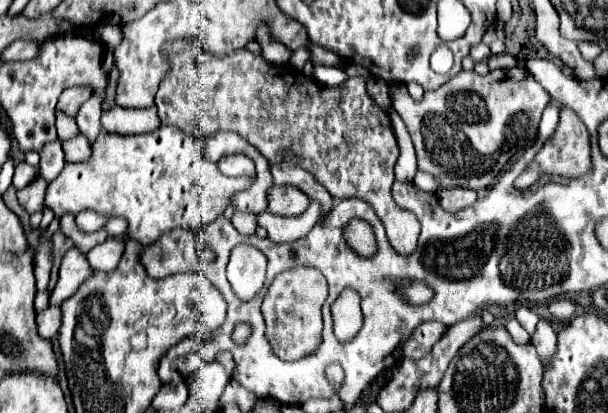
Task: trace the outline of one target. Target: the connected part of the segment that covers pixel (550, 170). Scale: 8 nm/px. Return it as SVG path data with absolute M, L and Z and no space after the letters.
M561 108L559 126L557 126L555 134L543 144L539 156L529 164L529 168L516 179L515 188L525 191L529 186L533 186L541 176L563 176L563 178L585 176L587 172L591 172L591 154L589 152L591 152L591 144L589 144L589 132L587 132L585 124L579 120L579 116L573 110Z

